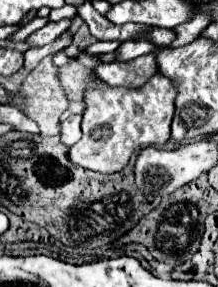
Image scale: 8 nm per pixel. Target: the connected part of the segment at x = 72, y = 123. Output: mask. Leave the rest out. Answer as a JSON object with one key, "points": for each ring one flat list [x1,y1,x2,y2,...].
{"points":[[71,115,61,123,61,143,71,147,81,137,81,115]]}

